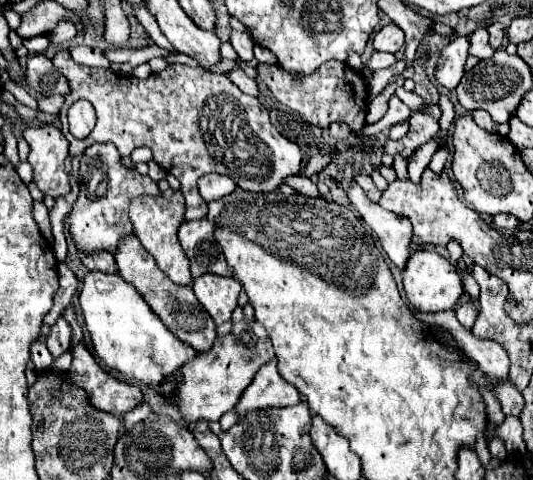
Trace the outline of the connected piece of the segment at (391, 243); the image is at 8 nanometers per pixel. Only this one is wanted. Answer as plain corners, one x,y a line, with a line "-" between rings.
351,181
347,197
349,197
351,205
357,209
357,213
361,215
361,219
373,229
373,233
377,235
387,257
399,269
403,269
409,255
411,255
411,249
409,249
411,223
409,223
409,219
403,215
391,213
377,203
371,203
367,199
365,191
355,181

